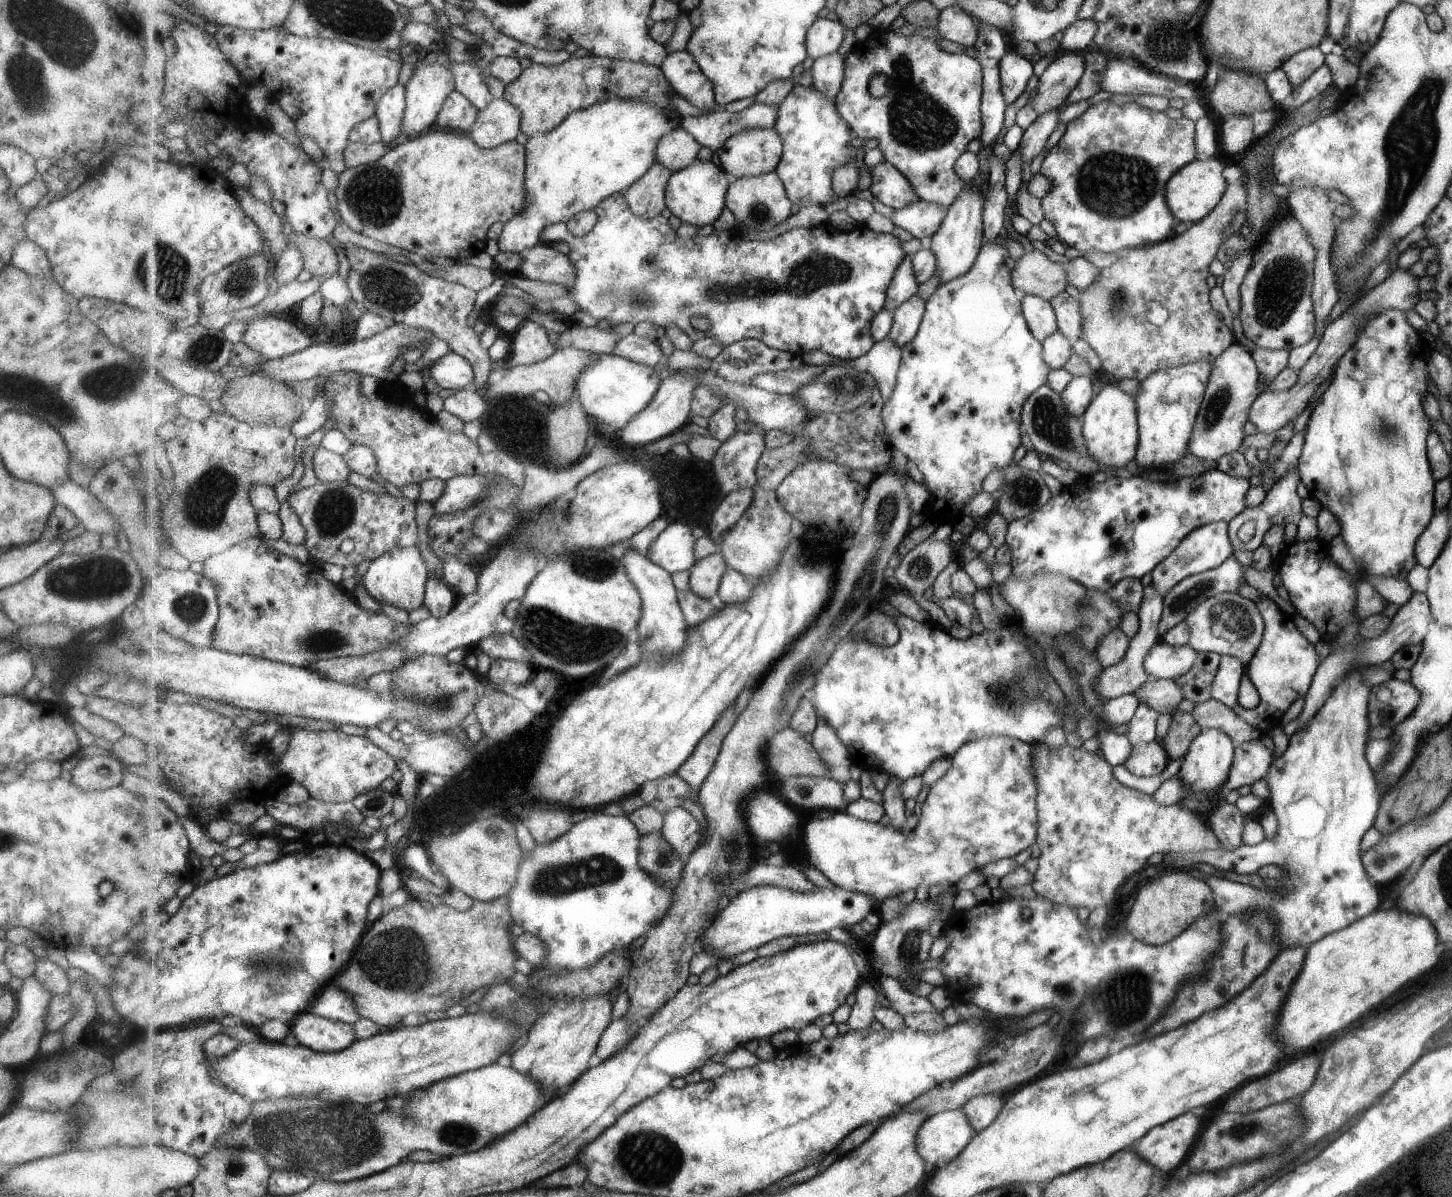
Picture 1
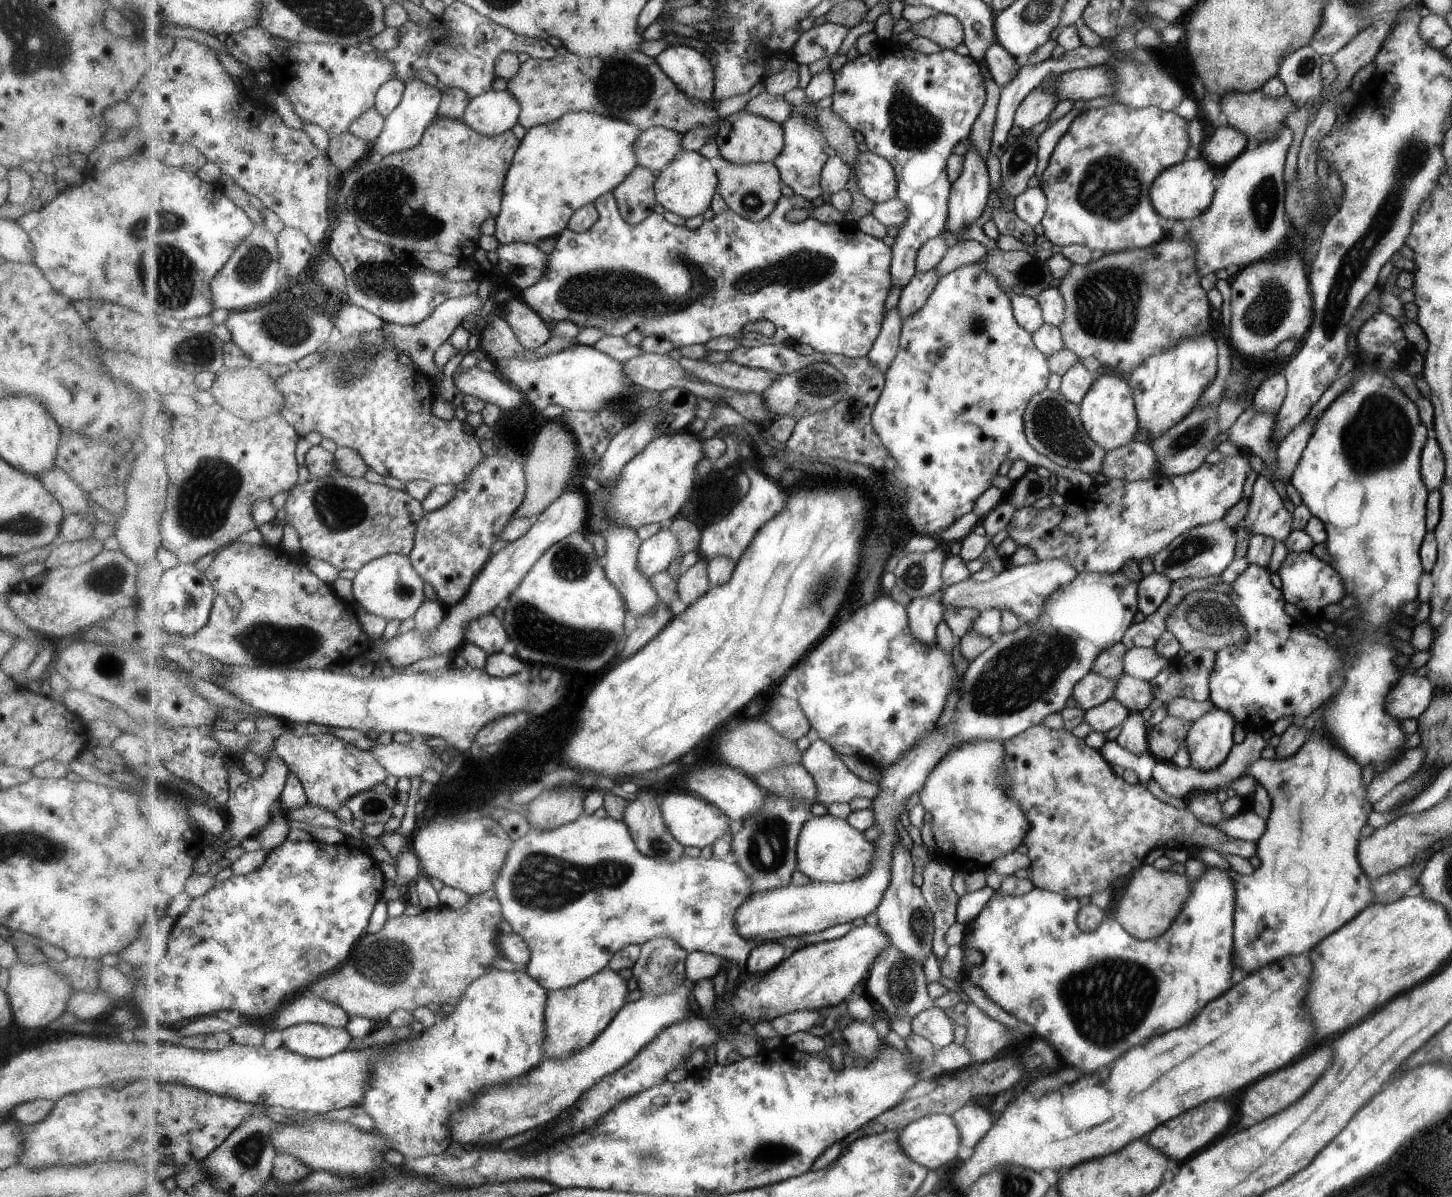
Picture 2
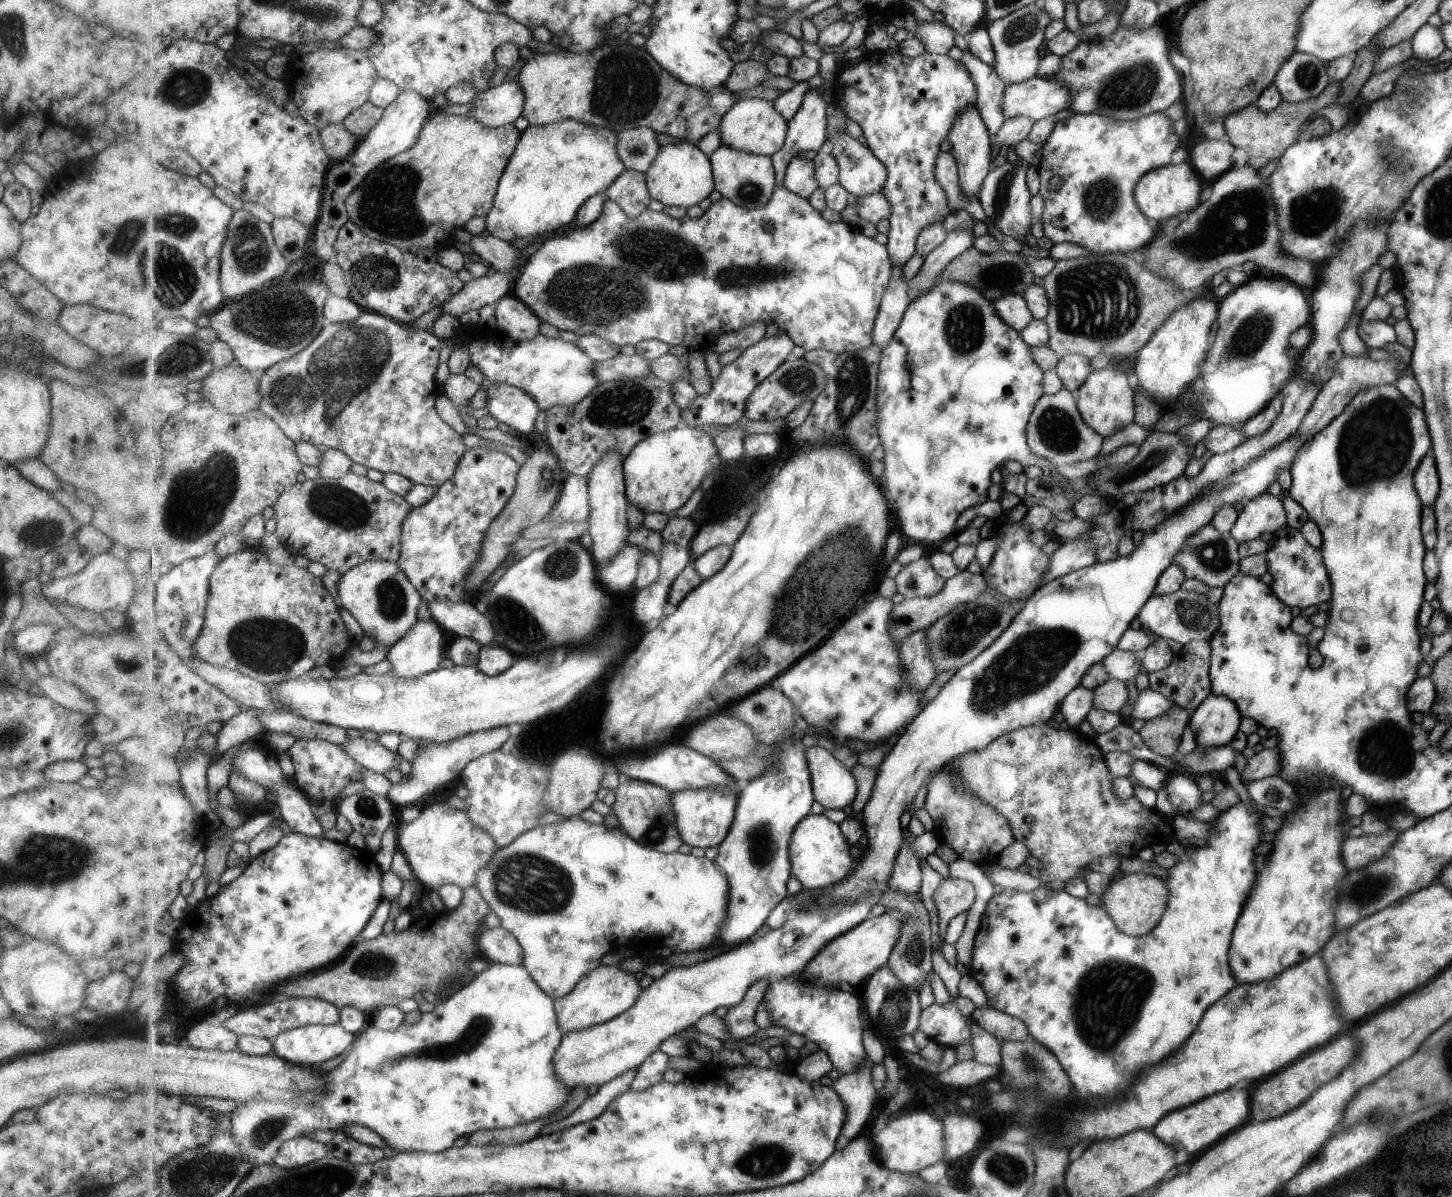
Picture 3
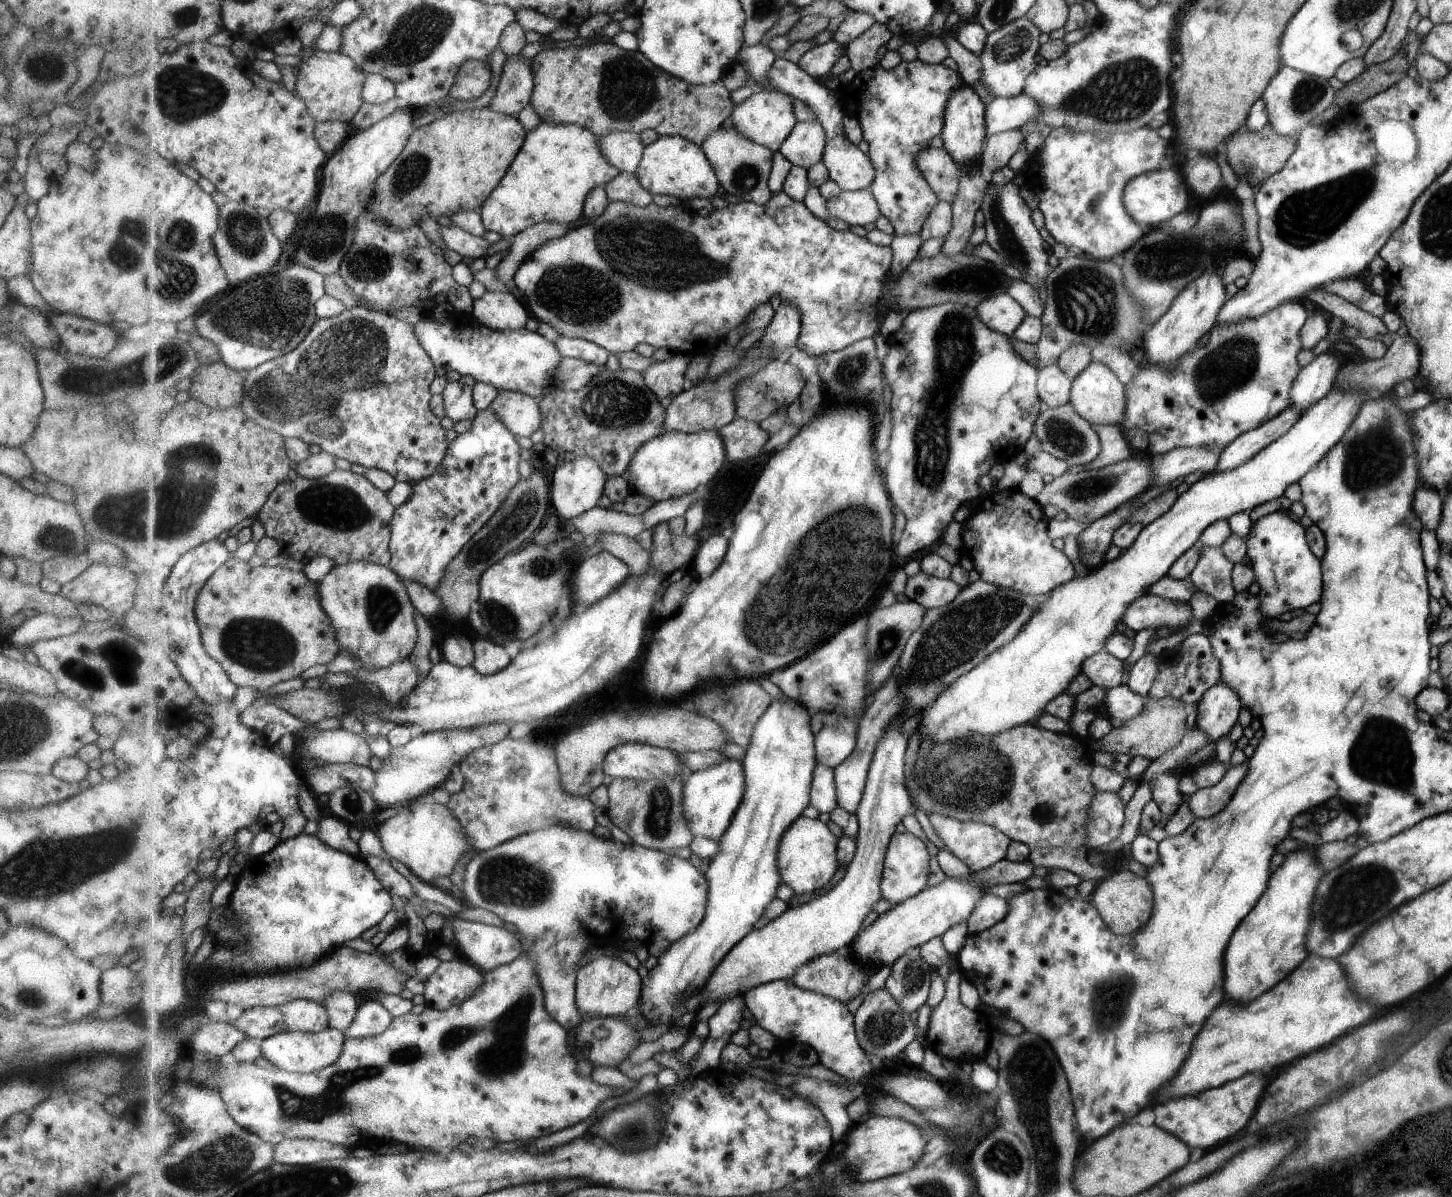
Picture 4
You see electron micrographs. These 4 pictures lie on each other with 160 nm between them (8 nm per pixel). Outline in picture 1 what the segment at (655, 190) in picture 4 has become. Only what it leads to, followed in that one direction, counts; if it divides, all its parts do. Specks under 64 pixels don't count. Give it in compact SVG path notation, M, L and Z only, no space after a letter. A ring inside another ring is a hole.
M696 160L691 166L681 169L670 176L666 188L666 203L670 212L681 222L703 228L715 224L727 207L727 193L730 190L727 172L717 161Z

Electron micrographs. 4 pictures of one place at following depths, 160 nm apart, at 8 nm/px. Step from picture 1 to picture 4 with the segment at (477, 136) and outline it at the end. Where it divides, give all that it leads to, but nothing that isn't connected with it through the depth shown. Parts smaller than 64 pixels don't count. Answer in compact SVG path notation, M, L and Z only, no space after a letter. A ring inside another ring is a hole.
M511 55L503 66L497 91L488 107L492 111L517 117L527 104L531 104L535 85L532 60L525 61L520 55Z

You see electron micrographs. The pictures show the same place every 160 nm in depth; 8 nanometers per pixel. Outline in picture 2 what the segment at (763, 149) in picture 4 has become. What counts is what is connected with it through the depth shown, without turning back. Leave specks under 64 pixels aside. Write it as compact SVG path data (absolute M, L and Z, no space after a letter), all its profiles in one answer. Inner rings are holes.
M723 159L723 167L717 172L720 178L718 184L719 194L723 196L729 208L747 220L756 223L765 220L782 199L782 173L774 162L738 165Z

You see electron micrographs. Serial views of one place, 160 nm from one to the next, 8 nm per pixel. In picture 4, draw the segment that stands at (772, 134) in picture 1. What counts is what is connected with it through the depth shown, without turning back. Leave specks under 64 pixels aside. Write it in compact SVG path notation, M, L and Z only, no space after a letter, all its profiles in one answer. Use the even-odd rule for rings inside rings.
M756 87L748 99L737 105L731 119L740 133L777 152L799 122L794 113L794 100L794 97L781 90Z

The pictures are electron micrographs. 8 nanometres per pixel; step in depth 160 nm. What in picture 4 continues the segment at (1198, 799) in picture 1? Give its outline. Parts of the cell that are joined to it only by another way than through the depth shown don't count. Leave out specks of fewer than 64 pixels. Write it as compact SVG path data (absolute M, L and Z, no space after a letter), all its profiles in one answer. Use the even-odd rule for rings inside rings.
M1217 681L1196 703L1195 726L1211 741L1225 736L1237 722L1241 701L1233 689Z

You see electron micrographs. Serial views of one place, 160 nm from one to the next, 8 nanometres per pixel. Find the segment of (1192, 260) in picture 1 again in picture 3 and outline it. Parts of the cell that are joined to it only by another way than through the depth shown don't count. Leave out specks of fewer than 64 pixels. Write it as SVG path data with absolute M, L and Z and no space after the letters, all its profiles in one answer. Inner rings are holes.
M1090 253L1084 257L1055 261L1053 268L1042 279L1049 306L1043 319L1048 328L1045 346L1060 357L1077 353L1090 360L1092 356L1103 353L1118 361L1135 355L1176 309L1190 302L1167 277L1149 272L1143 264L1131 260L1125 253Z

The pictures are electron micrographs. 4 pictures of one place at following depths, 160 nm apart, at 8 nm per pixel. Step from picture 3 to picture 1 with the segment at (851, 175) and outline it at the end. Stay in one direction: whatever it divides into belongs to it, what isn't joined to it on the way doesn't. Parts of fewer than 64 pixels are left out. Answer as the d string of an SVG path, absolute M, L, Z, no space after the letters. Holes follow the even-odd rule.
M885 160L872 169L869 195L875 196L884 205L902 209L921 201L914 184L892 162Z

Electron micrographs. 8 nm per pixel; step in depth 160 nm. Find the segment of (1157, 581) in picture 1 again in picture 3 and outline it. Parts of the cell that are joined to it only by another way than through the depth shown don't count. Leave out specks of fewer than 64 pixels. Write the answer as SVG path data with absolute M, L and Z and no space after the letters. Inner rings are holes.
M1210 522L1202 527L1197 527L1192 535L1189 535L1181 548L1174 554L1173 564L1179 565L1184 572L1184 578L1195 578L1209 587L1222 587L1239 568L1239 556L1237 555L1238 542L1229 534L1229 531L1221 533Z

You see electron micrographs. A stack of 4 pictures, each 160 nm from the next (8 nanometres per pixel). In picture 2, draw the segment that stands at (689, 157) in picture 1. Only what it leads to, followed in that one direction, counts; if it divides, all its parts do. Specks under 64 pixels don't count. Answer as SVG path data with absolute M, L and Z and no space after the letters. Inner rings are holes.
M667 127L645 129L636 141L638 164L655 172L662 171L675 157L682 153L684 134Z

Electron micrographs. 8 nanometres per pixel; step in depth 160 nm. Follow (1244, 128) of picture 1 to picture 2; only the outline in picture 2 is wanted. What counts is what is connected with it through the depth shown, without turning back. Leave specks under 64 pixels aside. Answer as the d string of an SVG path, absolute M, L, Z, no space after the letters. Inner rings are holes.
M1223 122L1209 140L1202 144L1202 157L1216 167L1224 168L1238 154L1243 152L1247 142L1246 136Z

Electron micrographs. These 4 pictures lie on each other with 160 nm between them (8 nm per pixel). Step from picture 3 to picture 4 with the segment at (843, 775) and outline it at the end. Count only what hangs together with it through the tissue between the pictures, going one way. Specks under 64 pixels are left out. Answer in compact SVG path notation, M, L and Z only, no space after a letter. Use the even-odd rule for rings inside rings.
M817 763L812 780L811 805L819 812L833 812L839 807L837 793L835 769Z

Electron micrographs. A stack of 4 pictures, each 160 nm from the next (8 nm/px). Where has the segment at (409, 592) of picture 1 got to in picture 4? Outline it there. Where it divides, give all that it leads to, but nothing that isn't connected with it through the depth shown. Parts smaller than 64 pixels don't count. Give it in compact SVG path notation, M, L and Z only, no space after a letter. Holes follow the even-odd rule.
M367 561L336 565L318 585L322 603L338 630L340 648L347 646L361 659L362 667L386 667L411 657L419 636L415 620L419 612L406 584L391 567Z

